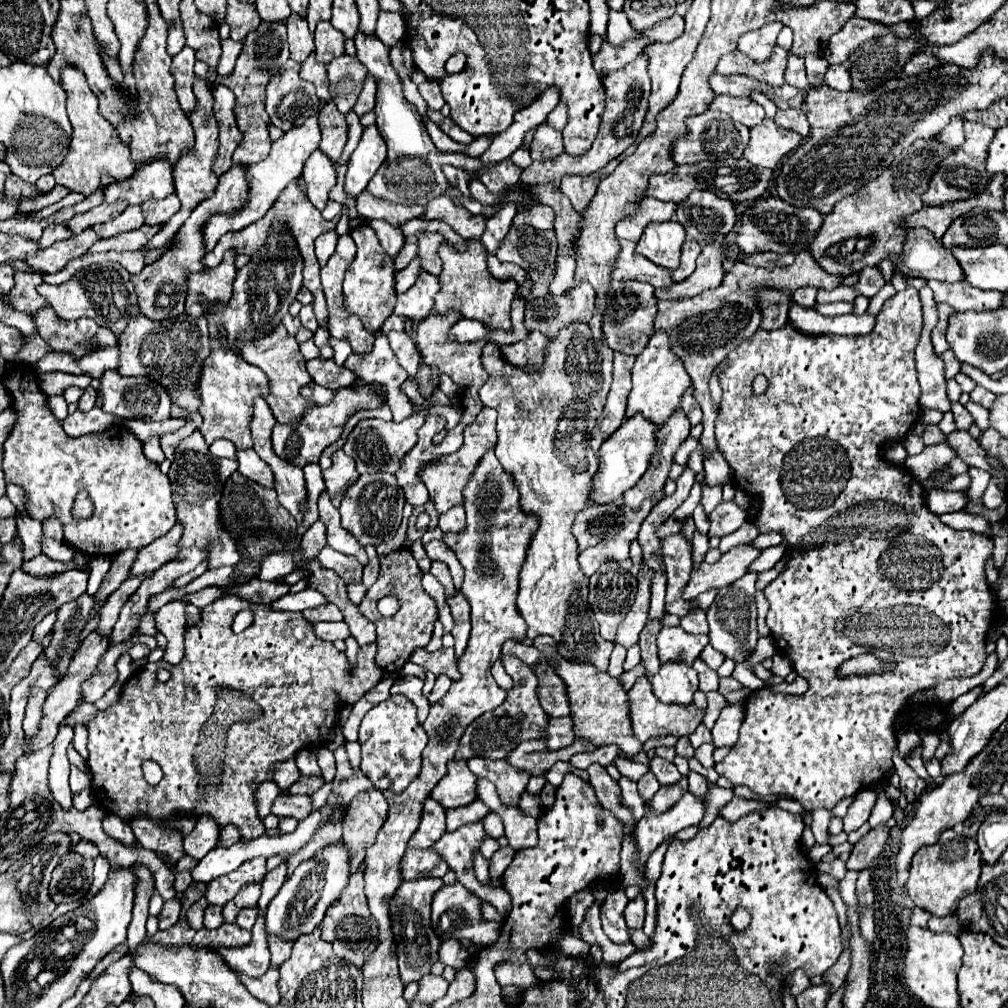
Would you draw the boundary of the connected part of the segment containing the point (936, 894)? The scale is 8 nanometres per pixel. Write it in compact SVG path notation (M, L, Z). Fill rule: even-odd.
M948 829L942 833L938 843L926 845L914 855L910 863L910 877L906 881L908 895L916 903L916 907L922 907L936 917L944 917L956 911L956 905L962 897L976 891L980 867L982 861L976 841L964 835L956 835L953 829Z

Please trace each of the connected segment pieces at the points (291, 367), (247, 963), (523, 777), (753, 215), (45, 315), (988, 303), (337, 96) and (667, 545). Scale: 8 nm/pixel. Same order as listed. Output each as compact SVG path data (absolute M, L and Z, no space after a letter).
M280 325L274 333L252 341L252 343L236 343L242 351L242 357L246 363L260 367L270 381L270 395L266 397L266 403L270 405L274 417L278 423L286 423L286 425L294 425L298 423L304 413L308 409L312 409L316 403L308 401L300 391L312 383L312 377L306 371L306 361L302 357L302 353L298 351L298 343L292 335L288 335L288 331L284 329L284 325Z
M260 911L260 917L258 917L256 925L252 927L252 943L250 945L218 951L226 959L226 963L230 963L230 967L240 975L262 977L270 967L270 951L268 951L262 915L264 913Z
M474 757L468 761L468 767L476 777L484 777L496 785L500 801L506 807L518 805L520 795L526 791L526 783L530 779L528 773L514 769L506 761L492 761L492 759Z
M766 199L758 201L750 211L744 213L742 225L738 229L738 247L746 255L754 253L764 253L764 251L774 251L774 253L802 253L808 251L810 241L818 235L820 225L824 221L824 215L816 209L798 209L788 205L782 199Z
M50 307L32 315L38 323L38 335L60 353L68 353L74 359L82 359L90 349L118 347L118 337L106 329L96 327L90 319L60 319Z
M928 281L928 287L934 291L936 303L948 303L954 311L996 311L1002 307L1004 293L986 293L984 290L974 289L970 283L958 283L954 287L944 287L944 283Z
M342 55L328 65L330 95L340 113L348 113L366 83L366 67L354 55Z
M682 533L668 535L662 543L662 557L666 567L666 611L674 613L678 617L686 615L688 605L682 599L684 587L690 581L692 571L692 559L690 559L690 541Z

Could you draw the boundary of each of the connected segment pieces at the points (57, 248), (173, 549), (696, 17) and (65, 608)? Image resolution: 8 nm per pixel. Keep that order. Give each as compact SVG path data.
M86 229L70 239L64 241L56 241L52 247L48 249L40 249L36 255L26 257L26 263L34 269L34 271L42 271L42 273L56 273L60 269L66 267L68 261L84 255L92 243L98 241L98 235L94 235L92 229Z
M176 521L176 525L162 535L162 539L156 539L154 543L142 547L142 551L138 553L136 563L130 569L130 575L140 575L140 573L150 573L156 571L158 567L162 567L164 563L178 559L180 555L180 539L182 539L182 523Z
M688 11L686 17L684 17L686 19L686 31L684 31L682 37L678 37L672 43L650 41L642 49L642 55L648 59L648 73L650 73L650 79L652 79L652 95L650 95L650 109L648 109L648 115L644 119L644 127L642 127L640 135L638 135L638 141L642 141L644 137L654 133L654 129L656 129L656 115L674 101L674 95L678 93L682 71L686 69L686 65L692 61L692 57L696 53L696 47L698 47L698 43L702 39L702 33L704 33L704 27L708 23L708 15L710 15L710 11Z
M80 595L80 599L64 603L56 615L56 623L52 629L52 637L48 647L44 647L42 655L50 665L58 671L58 681L66 677L70 659L80 647L80 635L90 619L90 613L94 609L94 599L90 595Z

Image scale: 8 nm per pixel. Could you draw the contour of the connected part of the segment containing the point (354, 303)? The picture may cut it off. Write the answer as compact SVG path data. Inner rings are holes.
M362 223L362 227L356 227L350 231L358 253L354 263L348 267L346 277L344 277L344 297L346 297L346 307L354 315L358 315L368 331L378 331L384 321L392 315L394 305L396 305L396 291L394 291L394 261L384 253L380 247L380 241L376 233L370 229L368 223Z

